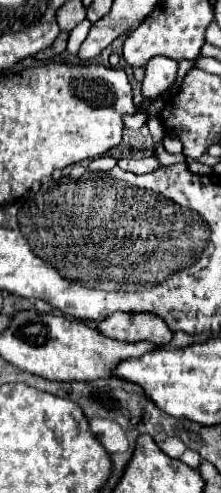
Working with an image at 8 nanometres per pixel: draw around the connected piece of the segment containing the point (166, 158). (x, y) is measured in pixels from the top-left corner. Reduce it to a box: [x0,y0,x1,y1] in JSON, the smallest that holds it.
[156,141,186,166]

